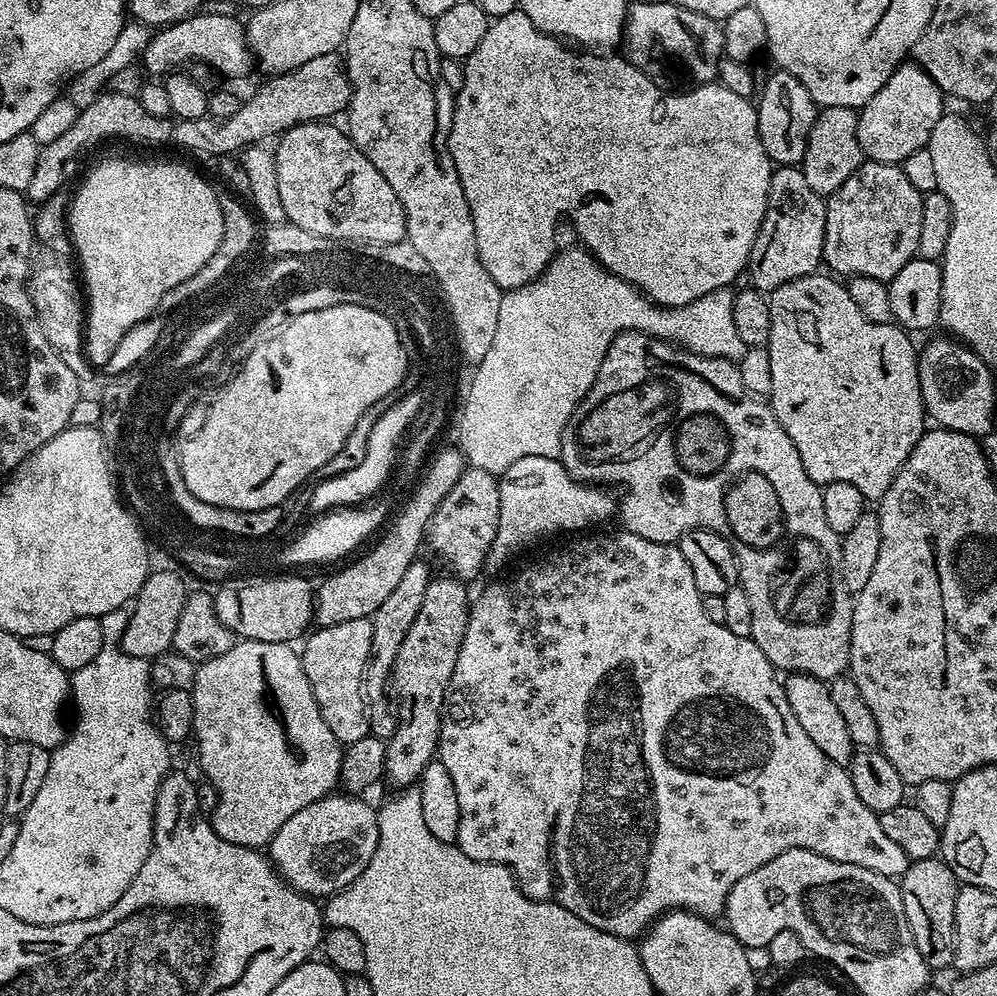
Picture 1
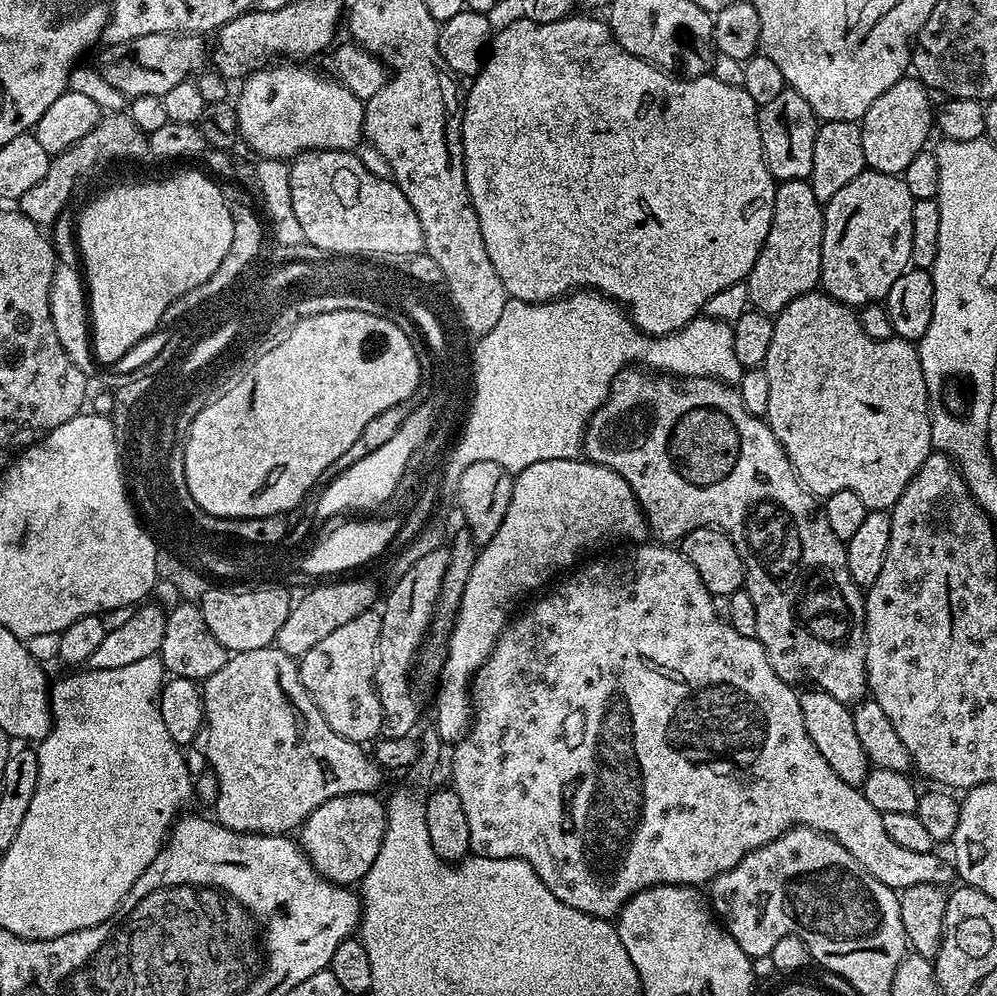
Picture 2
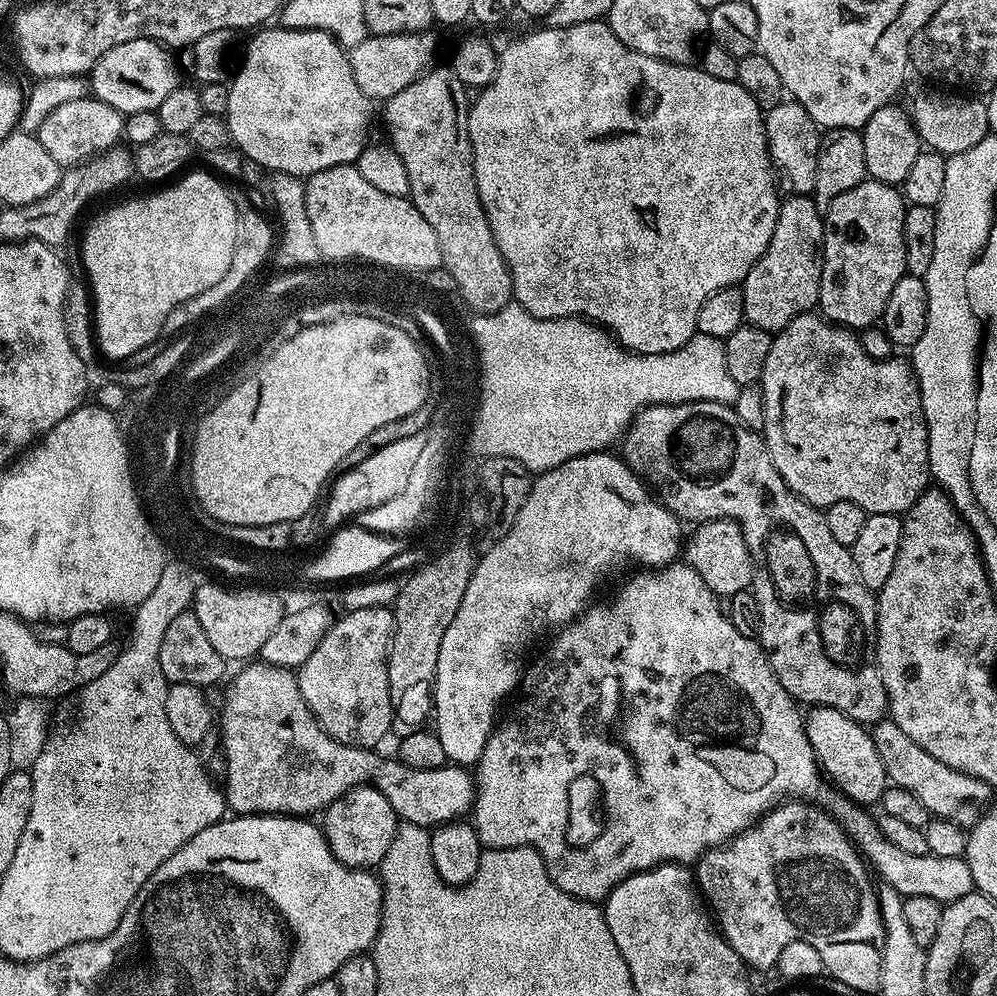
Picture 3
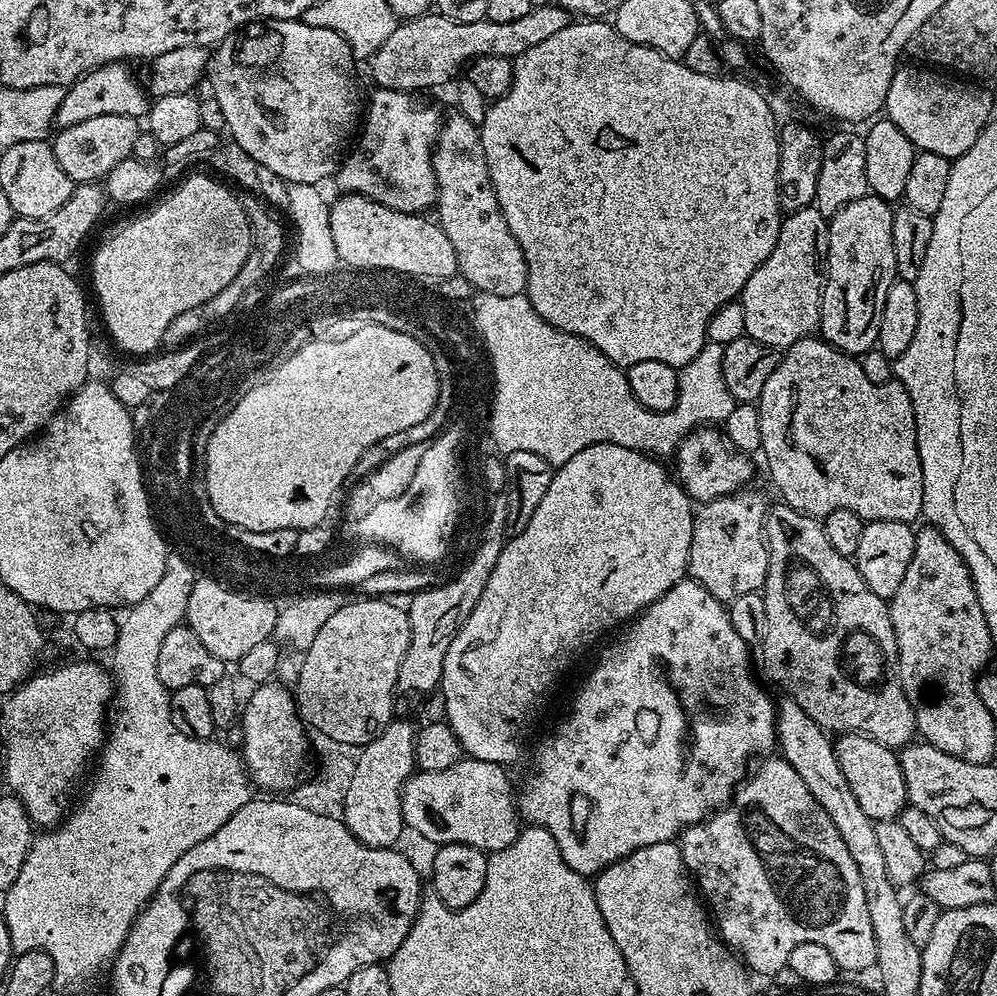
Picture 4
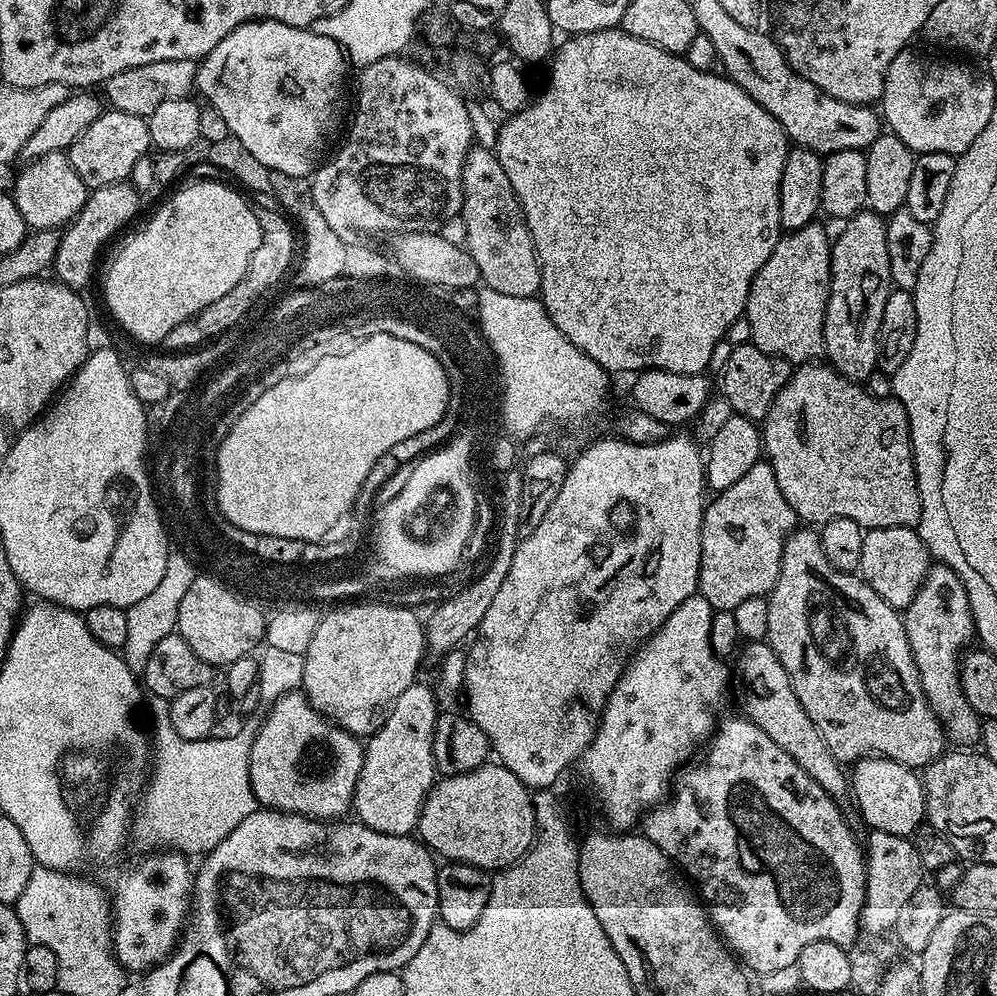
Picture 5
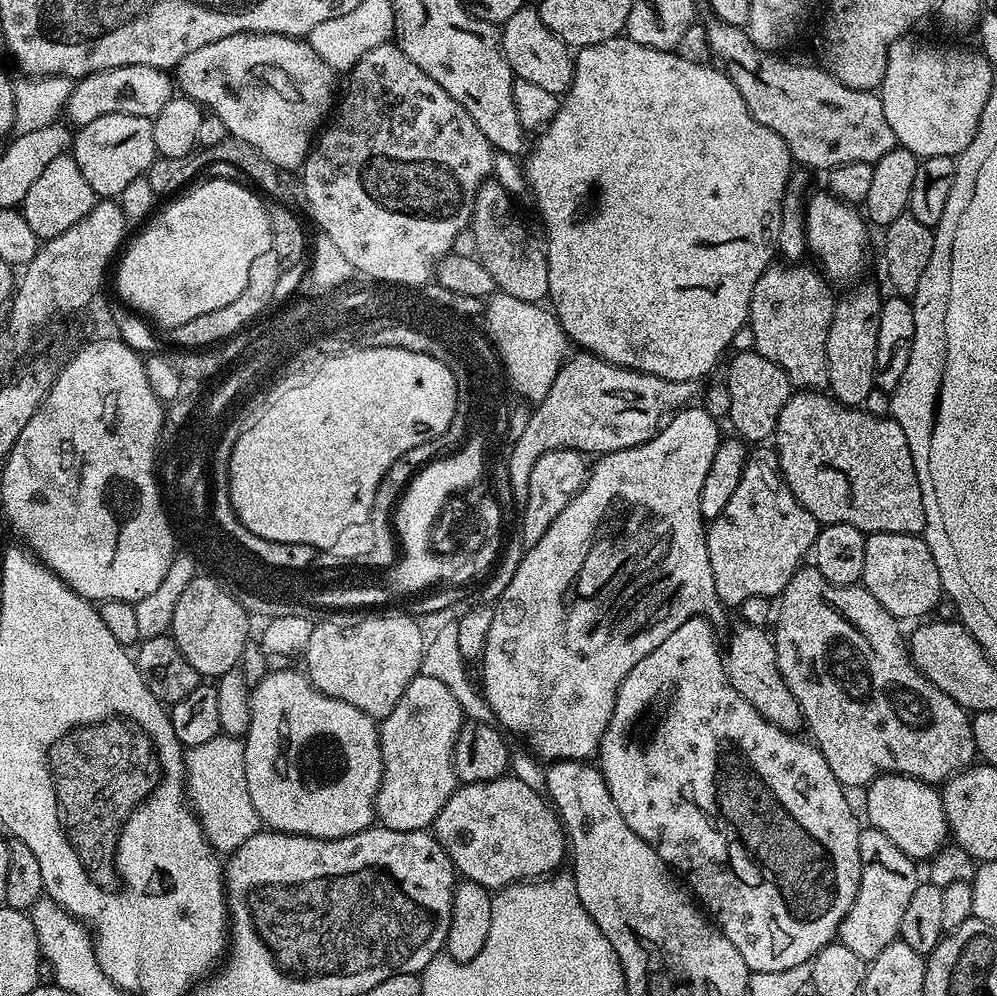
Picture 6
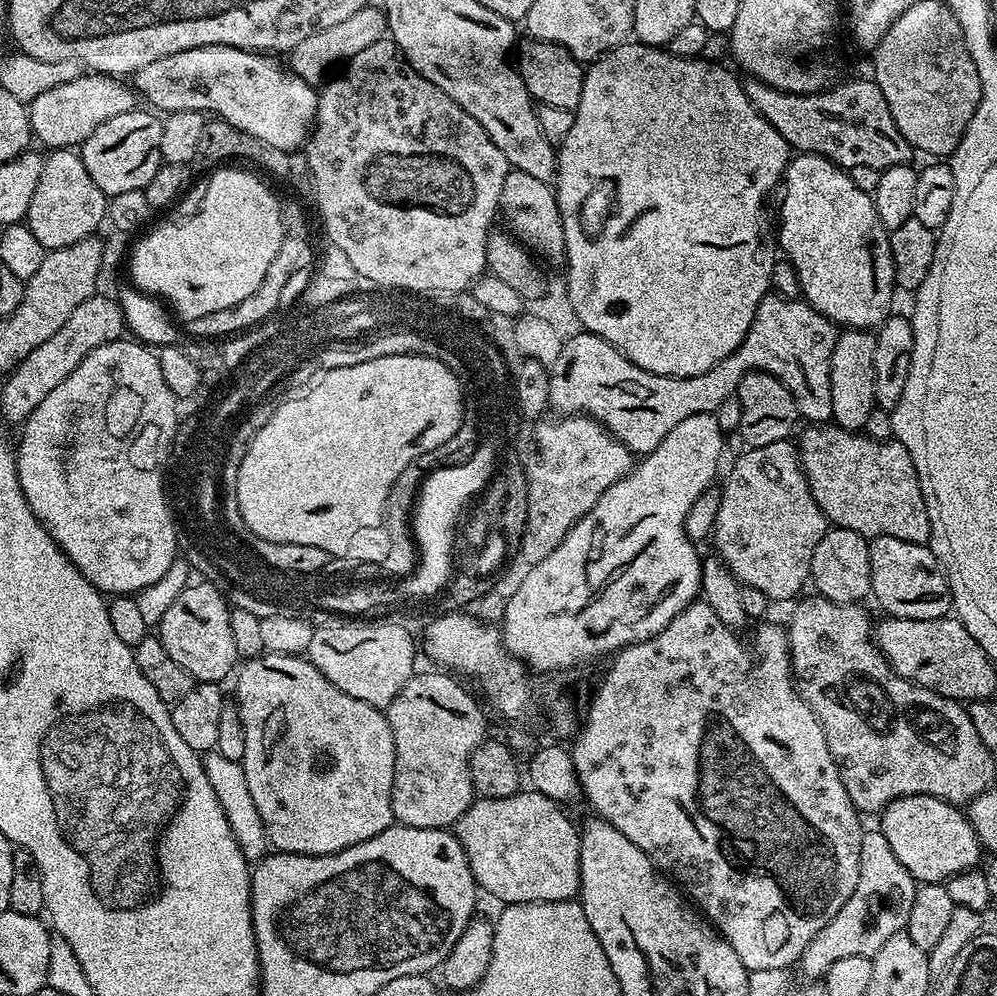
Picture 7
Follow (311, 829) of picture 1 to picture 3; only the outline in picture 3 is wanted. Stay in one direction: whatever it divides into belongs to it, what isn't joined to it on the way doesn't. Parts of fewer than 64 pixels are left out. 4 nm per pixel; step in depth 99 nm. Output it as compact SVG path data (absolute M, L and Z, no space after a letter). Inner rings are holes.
M351 788L345 796L339 796L333 804L323 809L323 816L324 837L328 839L330 850L334 858L338 858L338 862L342 862L347 868L372 870L384 861L386 850L390 850L390 842L394 842L398 817L390 802L386 802L377 788Z

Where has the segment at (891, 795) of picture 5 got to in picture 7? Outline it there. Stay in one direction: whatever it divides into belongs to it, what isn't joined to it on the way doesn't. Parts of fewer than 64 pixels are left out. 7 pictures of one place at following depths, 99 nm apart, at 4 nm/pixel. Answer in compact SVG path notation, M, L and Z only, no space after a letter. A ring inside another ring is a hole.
M899 796L879 813L878 831L890 842L890 850L920 884L944 884L959 872L975 869L980 863L980 840L967 815L957 805L937 796Z

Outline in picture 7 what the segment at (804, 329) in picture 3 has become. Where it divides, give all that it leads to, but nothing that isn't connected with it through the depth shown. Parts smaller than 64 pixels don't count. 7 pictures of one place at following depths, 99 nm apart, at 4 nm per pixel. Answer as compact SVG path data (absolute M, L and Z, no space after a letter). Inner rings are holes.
M820 422L815 426L808 426L802 432L799 433L800 440L798 439L800 465L804 467L814 500L818 502L829 525L854 530L865 538L889 536L915 544L928 544L930 518L926 502L922 498L918 470L914 470L914 458L910 458L910 450L906 450L906 446L902 446L895 438L878 442L865 436L863 431L851 432L838 427L834 422Z

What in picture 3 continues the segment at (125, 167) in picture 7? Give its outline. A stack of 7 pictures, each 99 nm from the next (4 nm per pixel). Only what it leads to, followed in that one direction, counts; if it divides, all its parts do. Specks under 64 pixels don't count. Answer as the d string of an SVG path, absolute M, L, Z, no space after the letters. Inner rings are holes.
M83 98L63 102L62 106L48 114L34 134L50 153L50 158L54 158L61 169L67 170L73 164L82 164L117 147L125 139L125 121L124 113L114 110L114 106L106 106L106 102L95 98Z

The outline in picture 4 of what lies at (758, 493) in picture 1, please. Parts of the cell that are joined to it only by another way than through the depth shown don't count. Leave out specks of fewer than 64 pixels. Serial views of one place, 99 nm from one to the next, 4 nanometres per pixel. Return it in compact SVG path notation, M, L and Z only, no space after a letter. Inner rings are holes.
M701 426L689 432L676 447L674 472L693 501L716 500L720 496L741 491L747 485L744 483L752 476L752 459L749 453L734 450L719 427ZM780 502L769 507L768 515L764 517L764 541L768 543L768 569L766 570L766 582L762 589L764 601L766 602L766 638L762 645L764 651L764 664L768 667L768 676L784 691L787 699L798 702L818 726L832 734L843 734L845 732L860 732L864 736L874 738L885 744L887 748L899 750L906 744L913 743L917 735L916 730L916 709L913 708L910 698L900 685L900 679L896 673L896 639L894 638L894 626L888 613L889 601L883 600L862 578L855 563L849 557L838 554L830 546L830 538L826 538L826 530L823 523L815 516L804 516L798 510L789 508L787 504Z

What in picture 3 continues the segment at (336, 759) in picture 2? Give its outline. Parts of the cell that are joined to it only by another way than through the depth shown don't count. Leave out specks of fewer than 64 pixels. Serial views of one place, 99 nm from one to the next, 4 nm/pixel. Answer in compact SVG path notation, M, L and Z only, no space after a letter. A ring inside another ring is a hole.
M252 662L244 668L232 680L232 685L228 688L228 693L224 696L224 713L219 713L218 728L224 731L224 756L226 758L226 782L224 781L225 803L233 813L241 816L303 816L307 817L308 812L319 813L321 810L333 804L339 796L345 796L346 793L357 786L368 786L377 788L386 798L386 802L390 802L390 806L396 811L397 817L405 824L417 824L429 830L435 829L442 824L450 824L459 821L461 818L473 811L476 803L476 781L473 773L464 766L445 766L435 768L434 770L414 770L414 766L406 766L400 763L399 759L383 760L379 756L379 751L371 748L355 748L349 744L340 744L334 738L330 738L330 734L326 734L326 730L312 716L310 706L306 706L306 698L302 698L302 690L296 681L296 672L279 668L273 664L263 662Z

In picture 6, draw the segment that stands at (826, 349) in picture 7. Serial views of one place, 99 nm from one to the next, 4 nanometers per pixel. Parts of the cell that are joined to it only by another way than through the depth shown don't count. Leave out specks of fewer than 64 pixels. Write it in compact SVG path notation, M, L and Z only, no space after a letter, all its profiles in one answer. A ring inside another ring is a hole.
M776 262L764 271L762 278L754 282L747 327L750 332L752 328L755 351L782 366L793 386L800 390L820 390L828 383L826 334L830 334L834 295L829 281L815 267L806 265ZM573 351L558 370L546 398L531 409L526 430L518 442L507 449L506 467L513 501L520 506L526 502L530 473L544 452L575 448L585 454L603 454L644 444L656 435L665 417L691 405L695 401L692 399L701 392L701 385L694 380L663 380L632 368L608 364L593 352Z

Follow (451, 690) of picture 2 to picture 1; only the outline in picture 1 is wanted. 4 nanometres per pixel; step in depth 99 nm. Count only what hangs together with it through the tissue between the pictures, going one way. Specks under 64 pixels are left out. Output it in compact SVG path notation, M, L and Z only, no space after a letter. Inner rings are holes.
M518 458L518 462L499 477L499 482L498 530L492 549L488 551L489 569L502 567L519 548L528 548L559 532L583 533L591 529L588 528L591 524L600 524L611 516L613 519L618 512L617 497L607 487L583 484L574 479L557 458Z

